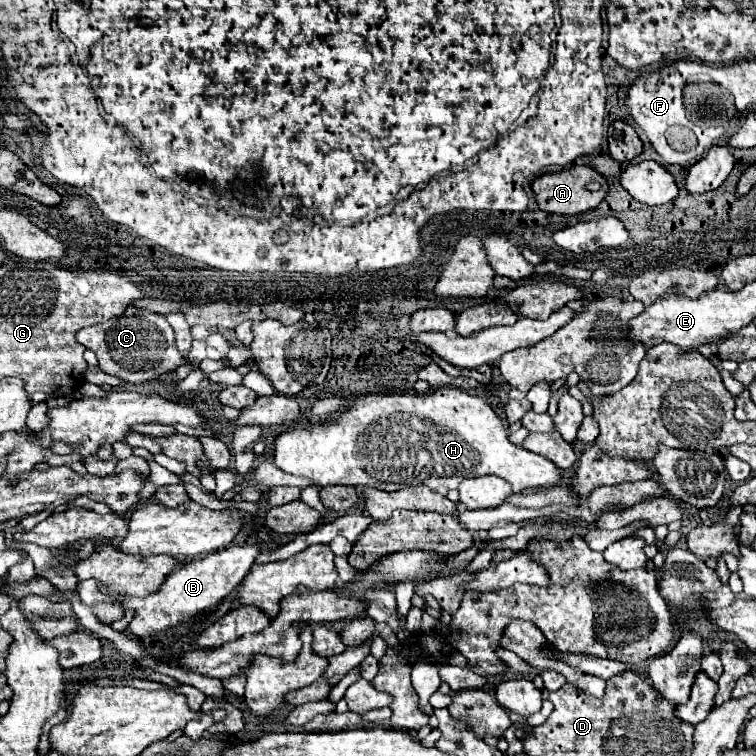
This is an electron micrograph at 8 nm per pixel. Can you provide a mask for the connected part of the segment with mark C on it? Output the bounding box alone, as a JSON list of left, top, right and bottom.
[76,308,186,384]

